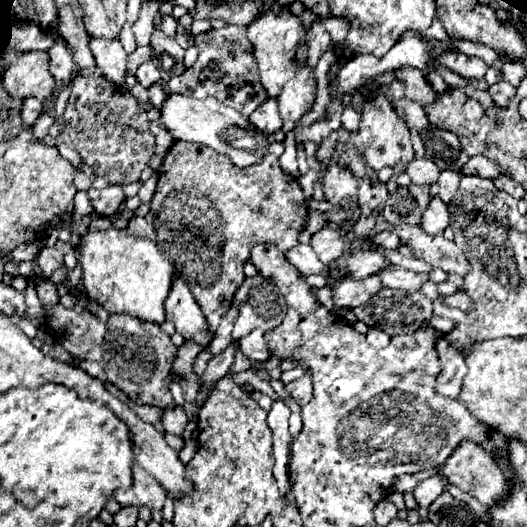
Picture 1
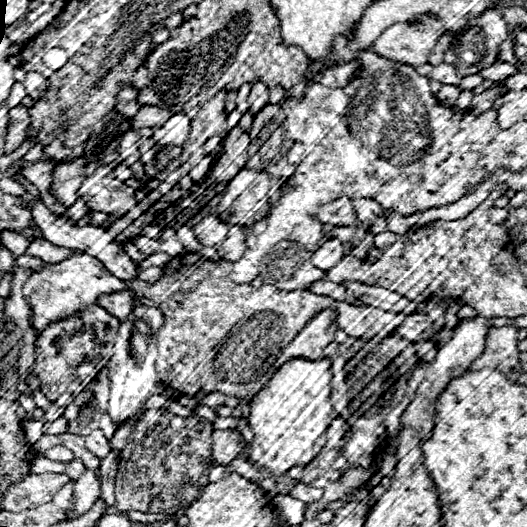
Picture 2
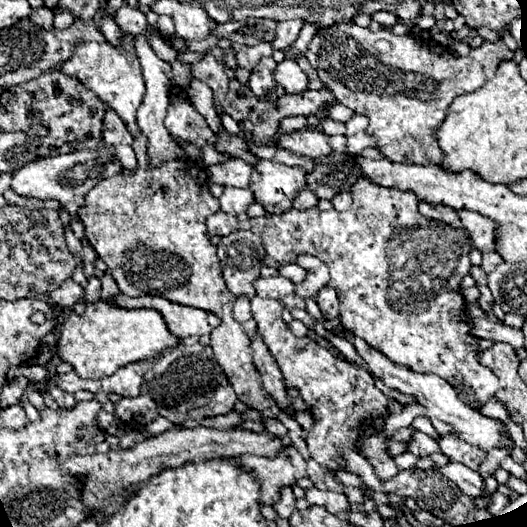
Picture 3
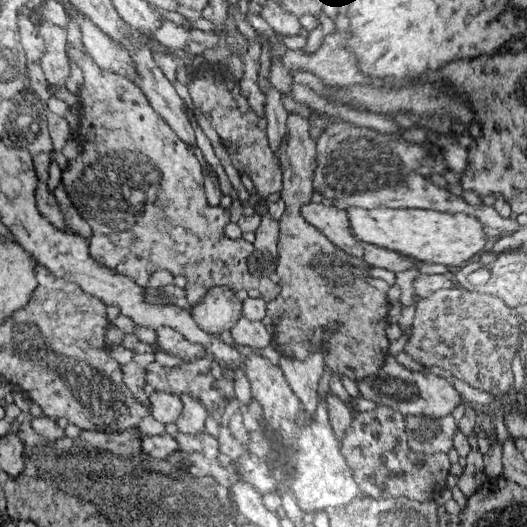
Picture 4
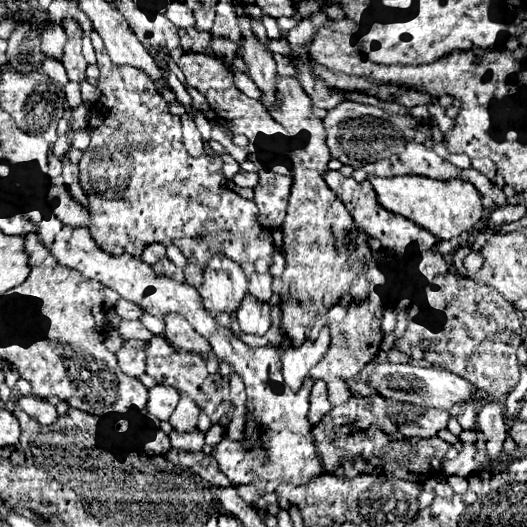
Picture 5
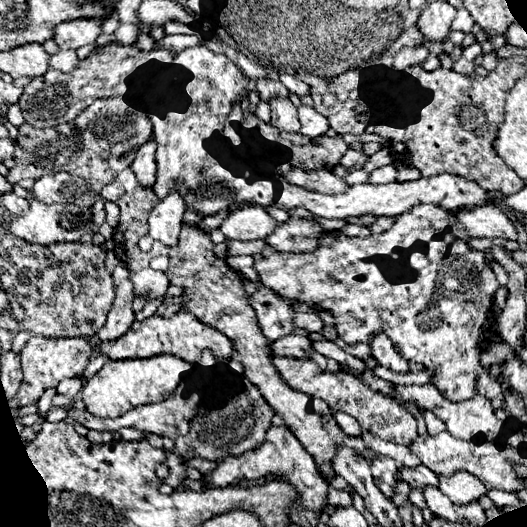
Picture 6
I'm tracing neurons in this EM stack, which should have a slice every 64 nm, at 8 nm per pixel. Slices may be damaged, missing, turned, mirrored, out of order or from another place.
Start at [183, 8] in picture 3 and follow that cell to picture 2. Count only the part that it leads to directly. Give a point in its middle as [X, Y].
[66, 178]

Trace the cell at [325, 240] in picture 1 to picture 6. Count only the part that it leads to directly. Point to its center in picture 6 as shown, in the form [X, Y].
[250, 222]

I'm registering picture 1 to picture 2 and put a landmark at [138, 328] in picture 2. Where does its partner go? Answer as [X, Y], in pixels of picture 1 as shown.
[238, 133]

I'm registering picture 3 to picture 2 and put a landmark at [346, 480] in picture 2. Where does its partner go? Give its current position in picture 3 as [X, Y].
[90, 413]

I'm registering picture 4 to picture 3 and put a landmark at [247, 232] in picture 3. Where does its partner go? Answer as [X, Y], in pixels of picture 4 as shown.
[251, 279]

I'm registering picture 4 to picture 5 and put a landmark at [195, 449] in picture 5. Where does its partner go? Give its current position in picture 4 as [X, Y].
[212, 456]

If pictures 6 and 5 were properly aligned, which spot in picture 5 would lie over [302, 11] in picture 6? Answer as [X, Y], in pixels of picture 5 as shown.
[125, 512]

